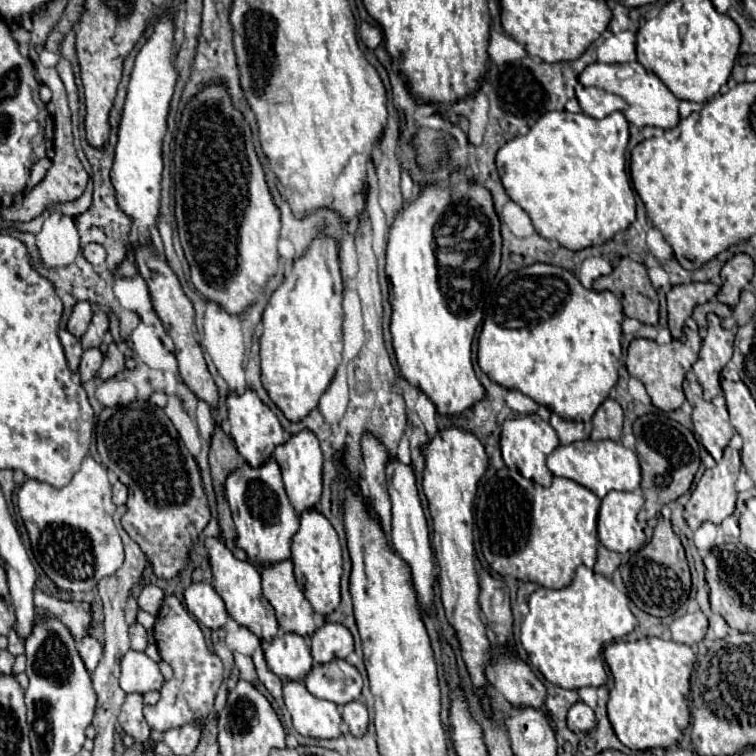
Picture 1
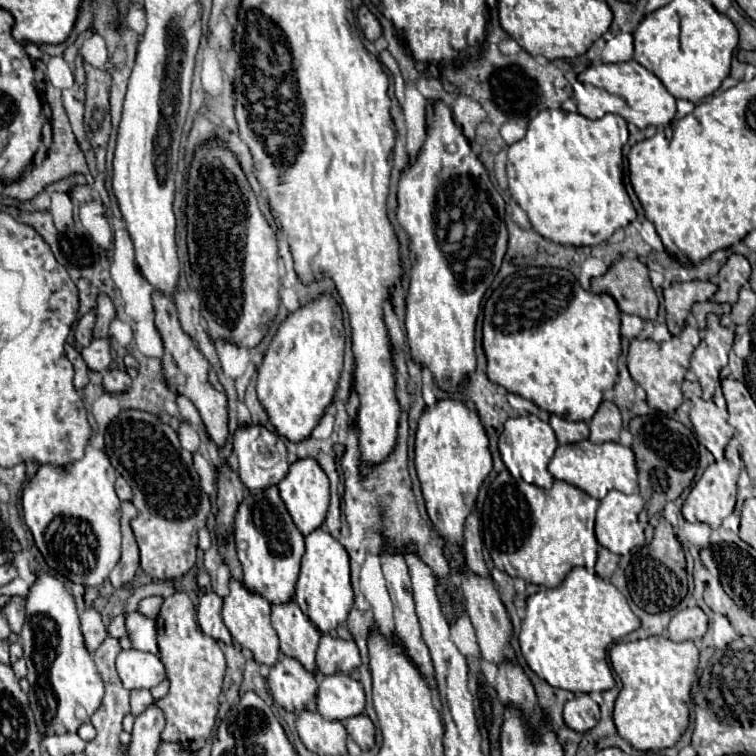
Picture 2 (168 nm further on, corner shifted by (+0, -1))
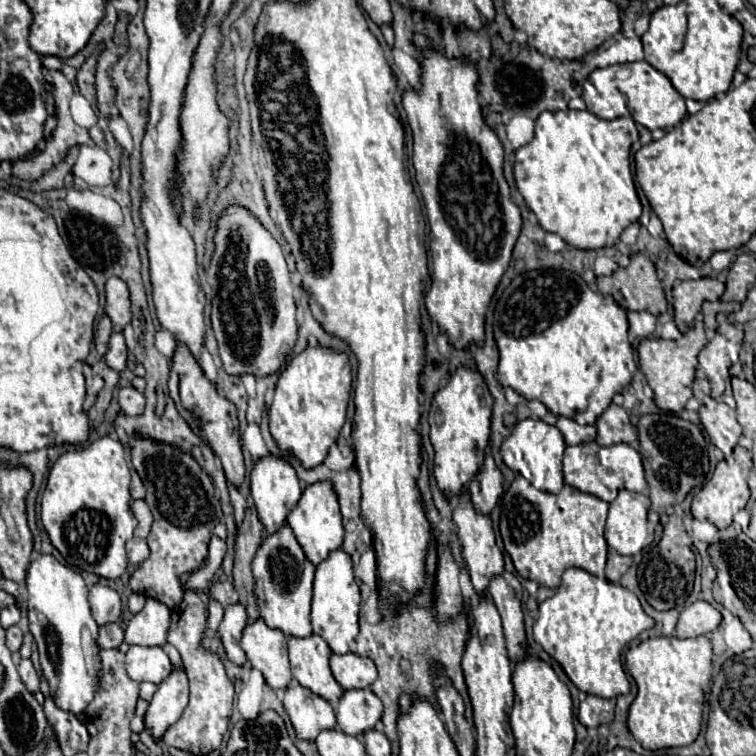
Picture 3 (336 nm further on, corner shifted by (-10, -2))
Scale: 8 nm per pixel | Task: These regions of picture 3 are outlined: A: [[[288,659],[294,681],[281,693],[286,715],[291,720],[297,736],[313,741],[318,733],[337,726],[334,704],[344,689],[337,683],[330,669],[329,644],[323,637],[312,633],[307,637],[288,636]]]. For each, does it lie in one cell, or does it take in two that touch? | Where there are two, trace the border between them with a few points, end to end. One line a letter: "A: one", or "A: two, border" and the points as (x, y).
A: two, border (294, 680), (314, 692), (333, 704)

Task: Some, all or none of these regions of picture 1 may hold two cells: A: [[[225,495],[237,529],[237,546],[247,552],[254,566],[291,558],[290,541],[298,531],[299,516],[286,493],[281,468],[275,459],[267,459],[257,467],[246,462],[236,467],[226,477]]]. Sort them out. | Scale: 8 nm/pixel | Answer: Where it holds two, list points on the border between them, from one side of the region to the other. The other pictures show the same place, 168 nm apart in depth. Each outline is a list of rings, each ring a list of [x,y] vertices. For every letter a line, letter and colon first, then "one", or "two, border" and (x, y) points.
A: one

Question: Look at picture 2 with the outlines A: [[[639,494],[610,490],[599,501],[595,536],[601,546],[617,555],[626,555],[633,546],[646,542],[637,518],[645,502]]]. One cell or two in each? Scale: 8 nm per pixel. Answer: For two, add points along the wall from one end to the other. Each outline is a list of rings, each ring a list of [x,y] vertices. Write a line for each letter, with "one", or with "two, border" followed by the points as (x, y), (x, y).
A: one

